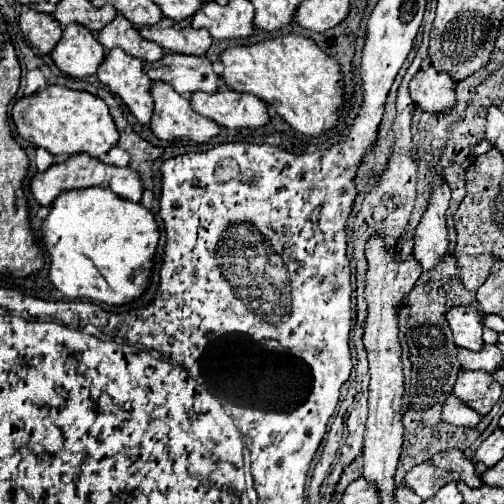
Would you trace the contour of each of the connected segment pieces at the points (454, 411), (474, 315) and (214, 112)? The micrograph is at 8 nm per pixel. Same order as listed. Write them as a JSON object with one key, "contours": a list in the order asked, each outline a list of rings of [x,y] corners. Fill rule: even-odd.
{"contours":[[[[454,395],[448,397],[442,411],[442,421],[458,425],[458,427],[476,427],[482,421],[482,415],[478,415],[474,409],[470,409],[464,401],[456,399]]],[[[454,307],[446,315],[450,329],[454,333],[454,341],[458,347],[480,351],[484,345],[482,327],[484,327],[484,313],[476,307]]],[[[192,93],[190,105],[196,113],[210,117],[228,129],[260,129],[270,121],[268,103],[250,93]]]]}

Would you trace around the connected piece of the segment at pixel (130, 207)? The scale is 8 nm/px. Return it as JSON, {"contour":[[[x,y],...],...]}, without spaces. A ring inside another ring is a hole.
{"contour":[[[102,187],[66,191],[52,203],[50,215],[46,217],[42,231],[44,245],[50,255],[50,281],[67,298],[72,300],[80,298],[106,305],[128,305],[140,299],[148,289],[160,229],[152,211],[146,209],[144,205],[126,201]]]}

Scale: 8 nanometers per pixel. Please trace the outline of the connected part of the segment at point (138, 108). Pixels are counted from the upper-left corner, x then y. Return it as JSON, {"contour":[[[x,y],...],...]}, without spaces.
{"contour":[[[114,47],[112,51],[108,51],[106,61],[100,65],[98,79],[126,103],[138,123],[148,125],[154,109],[154,101],[150,95],[152,81],[142,69],[142,59],[124,53],[120,47]]]}

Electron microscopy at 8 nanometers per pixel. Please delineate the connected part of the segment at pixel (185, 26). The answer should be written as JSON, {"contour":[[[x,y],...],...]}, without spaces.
{"contour":[[[160,19],[160,23],[152,27],[140,29],[142,39],[154,41],[156,45],[164,47],[168,53],[182,53],[182,55],[206,55],[212,45],[212,39],[206,29],[194,29],[190,21],[174,21],[174,19]]]}

